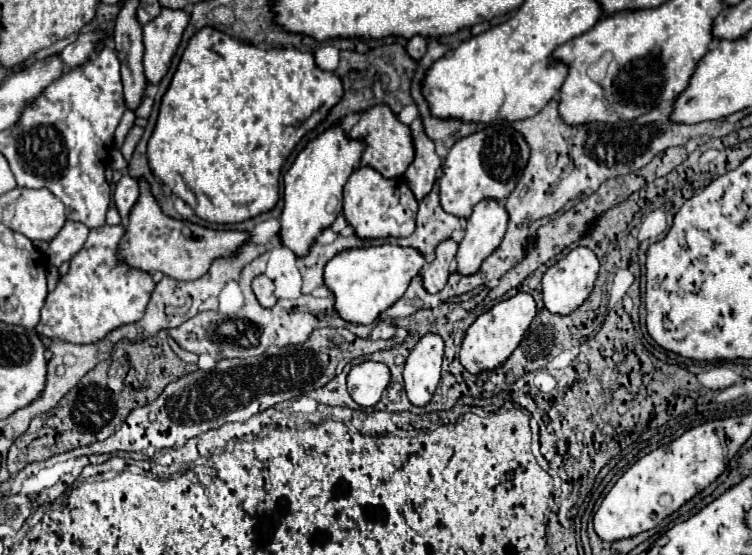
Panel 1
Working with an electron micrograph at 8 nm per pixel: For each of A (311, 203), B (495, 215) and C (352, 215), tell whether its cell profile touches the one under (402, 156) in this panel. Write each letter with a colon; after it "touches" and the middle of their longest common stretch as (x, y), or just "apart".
A: touches (358, 140)
B: apart
C: touches (379, 172)

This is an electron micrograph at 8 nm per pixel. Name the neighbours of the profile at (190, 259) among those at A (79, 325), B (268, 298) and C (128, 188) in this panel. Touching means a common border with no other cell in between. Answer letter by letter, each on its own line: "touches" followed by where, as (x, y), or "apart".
A: touches (125, 263)
B: apart
C: touches (135, 202)

